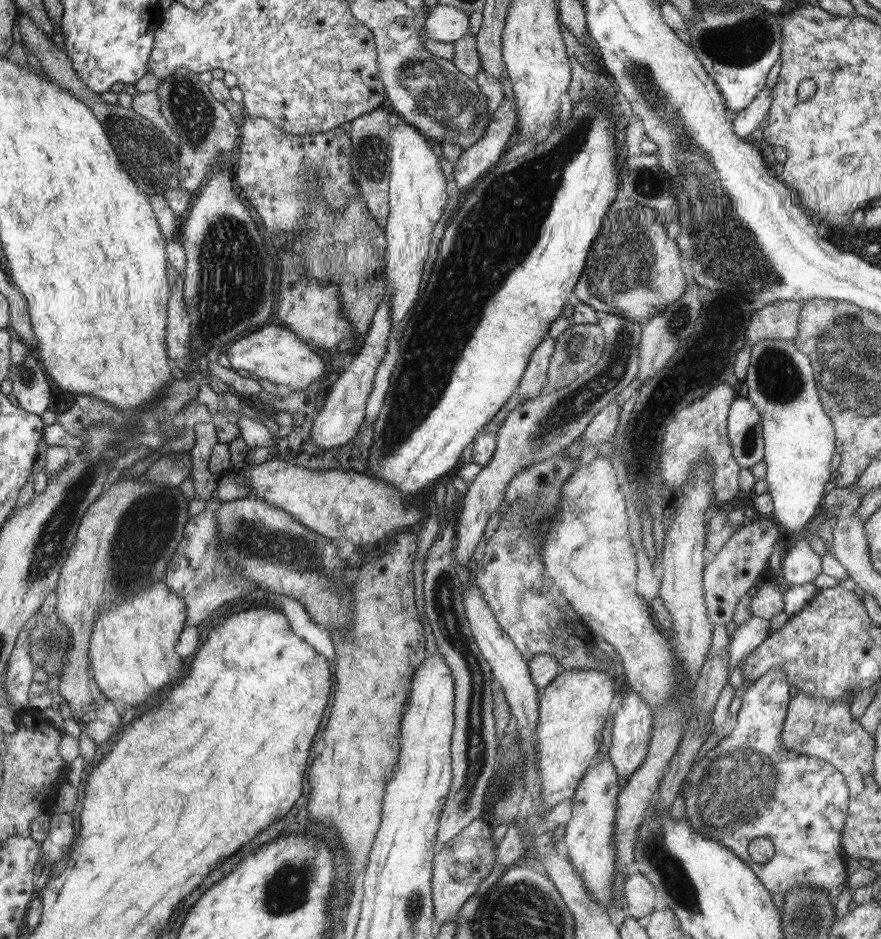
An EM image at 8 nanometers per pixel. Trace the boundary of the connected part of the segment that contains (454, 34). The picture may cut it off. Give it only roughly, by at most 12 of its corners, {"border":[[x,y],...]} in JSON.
{"border":[[436,5],[424,34],[453,44],[469,35],[469,13]]}

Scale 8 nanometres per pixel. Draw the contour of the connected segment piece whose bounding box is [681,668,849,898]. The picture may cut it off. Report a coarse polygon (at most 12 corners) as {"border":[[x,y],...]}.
{"border":[[781,668],[681,784],[772,893],[846,882],[844,776],[781,739]]}

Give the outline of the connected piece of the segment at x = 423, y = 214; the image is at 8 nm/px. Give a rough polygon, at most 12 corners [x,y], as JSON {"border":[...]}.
{"border":[[414,125],[391,132],[383,226],[393,328],[416,306],[448,202]]}

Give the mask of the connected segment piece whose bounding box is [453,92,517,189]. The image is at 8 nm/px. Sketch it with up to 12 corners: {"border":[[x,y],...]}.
{"border":[[509,92],[478,143],[453,164],[460,189],[476,182],[506,153],[517,129]]}

